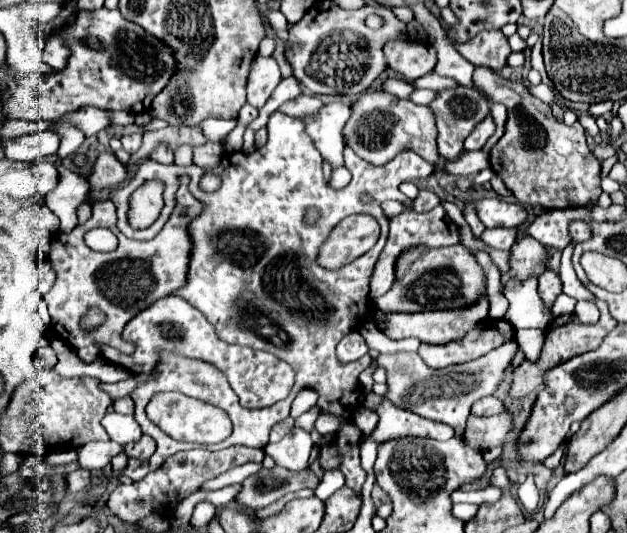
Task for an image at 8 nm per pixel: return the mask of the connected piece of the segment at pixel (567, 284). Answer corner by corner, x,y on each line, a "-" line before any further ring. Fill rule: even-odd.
571,242
563,250
563,258
561,258
561,280
563,280
563,292
572,298
579,300
593,300
594,295
579,282
575,270
572,266
572,253
575,242

